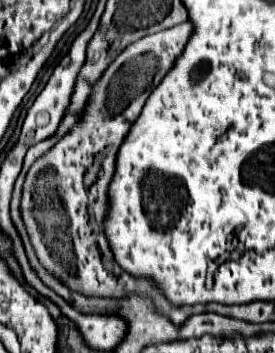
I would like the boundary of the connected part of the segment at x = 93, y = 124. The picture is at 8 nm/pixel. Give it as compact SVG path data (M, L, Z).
M190 23L146 35L130 43L92 85L90 101L74 129L38 157L22 185L20 215L40 265L70 291L84 297L150 297L152 283L128 277L118 267L104 235L106 191L114 175L116 151L140 115L144 101L162 81L192 33Z

